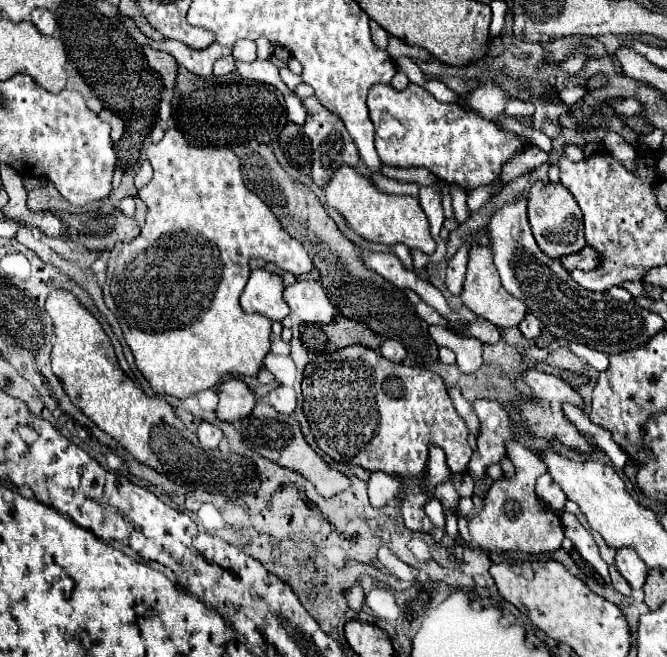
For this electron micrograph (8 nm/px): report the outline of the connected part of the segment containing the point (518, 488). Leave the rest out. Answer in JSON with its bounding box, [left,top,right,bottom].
[470,441,564,555]

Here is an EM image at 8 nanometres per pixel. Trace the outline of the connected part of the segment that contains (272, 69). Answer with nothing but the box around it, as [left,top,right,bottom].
[240,61,288,91]

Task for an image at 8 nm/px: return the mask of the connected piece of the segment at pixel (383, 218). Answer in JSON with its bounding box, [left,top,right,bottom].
[324,167,436,255]

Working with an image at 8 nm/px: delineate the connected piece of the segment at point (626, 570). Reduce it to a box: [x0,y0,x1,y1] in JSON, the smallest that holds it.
[616,547,648,591]

